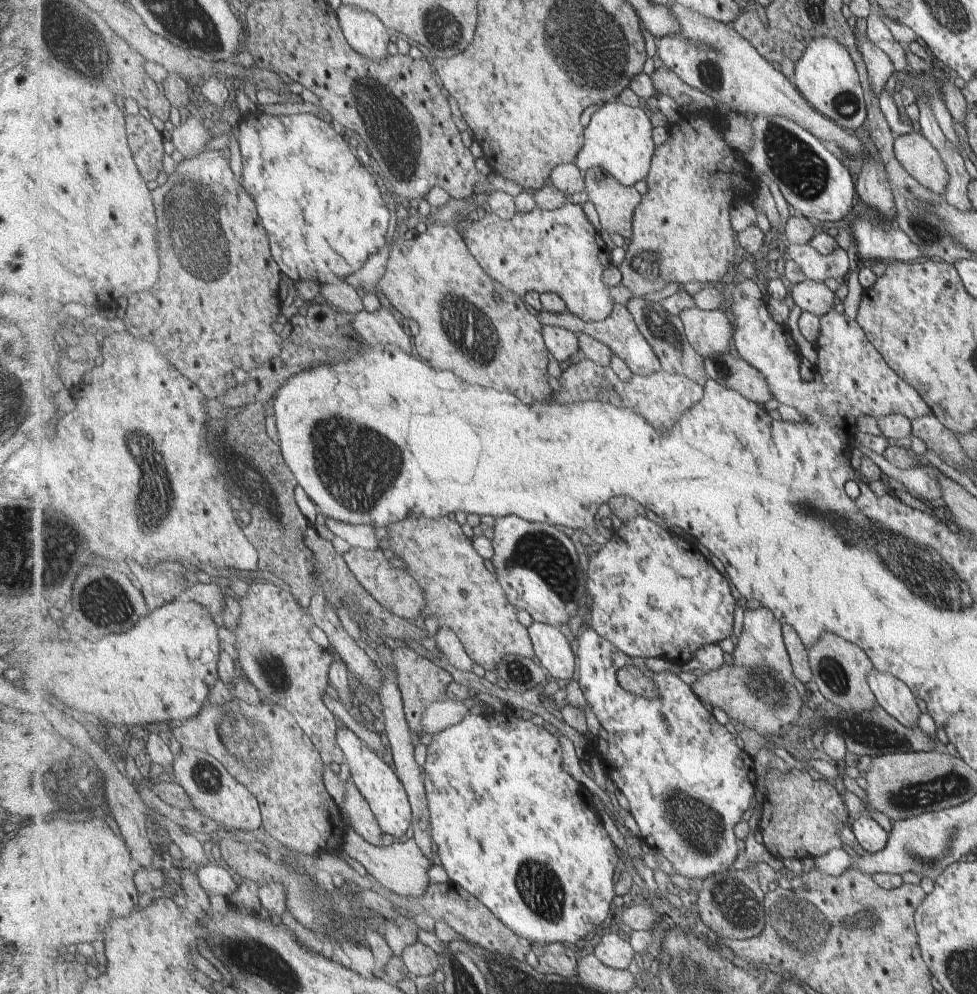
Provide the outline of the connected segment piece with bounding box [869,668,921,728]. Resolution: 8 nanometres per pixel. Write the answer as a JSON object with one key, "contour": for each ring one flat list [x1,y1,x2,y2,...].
{"contour":[[878,671,869,674,869,684,877,695,878,705,904,726,917,726,917,698,901,679,892,674]]}

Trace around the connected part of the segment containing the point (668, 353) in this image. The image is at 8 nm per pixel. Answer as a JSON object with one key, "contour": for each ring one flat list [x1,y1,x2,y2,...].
{"contour":[[634,297,629,304,629,310,637,319,638,327,641,328,645,338,649,340,650,345,660,356,665,371,688,376,688,378,700,383,701,386,707,385,711,377,706,371,702,358,699,357,698,352,690,343,684,322,680,317,671,314,662,303,650,302,648,298,643,297]]}

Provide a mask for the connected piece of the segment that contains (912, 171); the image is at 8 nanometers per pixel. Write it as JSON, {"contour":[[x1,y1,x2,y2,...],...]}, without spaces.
{"contour":[[911,131,906,135,896,136,893,152,908,175,922,186,940,196,948,189,948,168,942,155,924,135]]}

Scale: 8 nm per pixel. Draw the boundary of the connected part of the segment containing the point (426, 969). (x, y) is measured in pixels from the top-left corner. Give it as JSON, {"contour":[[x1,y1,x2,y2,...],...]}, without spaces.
{"contour":[[418,940,413,946,406,947,403,951,403,958,412,977,432,976,443,967,439,952,422,940]]}

